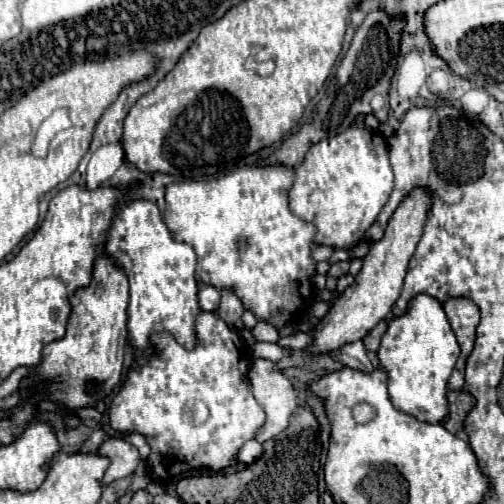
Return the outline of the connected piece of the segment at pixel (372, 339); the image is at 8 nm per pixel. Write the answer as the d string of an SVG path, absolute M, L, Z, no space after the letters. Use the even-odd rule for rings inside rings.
M381 320L365 338L363 338L363 344L369 352L377 352L379 350L379 342L381 342L381 336L385 334L385 328L387 328L387 322Z

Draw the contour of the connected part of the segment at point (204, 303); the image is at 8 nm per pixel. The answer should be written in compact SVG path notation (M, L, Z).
M203 286L199 290L199 304L201 304L203 310L207 310L207 312L217 310L219 308L219 300L221 300L221 294L213 286Z

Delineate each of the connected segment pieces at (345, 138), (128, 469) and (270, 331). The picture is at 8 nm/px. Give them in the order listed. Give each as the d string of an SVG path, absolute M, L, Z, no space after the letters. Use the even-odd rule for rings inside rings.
M351 126L345 132L321 140L309 148L301 166L295 168L295 182L289 190L289 208L295 216L311 222L317 232L317 246L351 248L375 222L393 190L387 144L369 128Z
M109 438L109 440L105 440L97 452L111 458L111 466L107 468L107 472L103 476L105 484L129 476L131 472L135 472L137 464L139 464L137 448L131 442L123 440L123 438Z
M259 318L257 326L253 328L253 334L255 334L257 340L263 340L263 342L277 342L277 338L279 338L277 328L271 322L263 320L263 318Z

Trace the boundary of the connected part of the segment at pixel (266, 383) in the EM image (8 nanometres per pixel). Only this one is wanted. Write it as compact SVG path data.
M253 360L249 382L253 386L255 400L263 404L267 414L265 424L255 434L257 442L265 442L277 436L281 430L285 430L285 424L289 424L293 408L299 406L297 388L285 374L275 370L273 362L269 360Z

